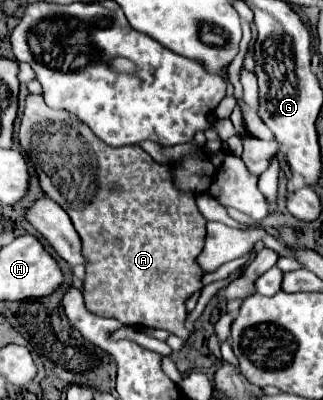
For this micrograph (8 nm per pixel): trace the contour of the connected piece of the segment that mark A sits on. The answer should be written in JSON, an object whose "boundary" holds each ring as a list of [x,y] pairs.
{"boundary":[[[29,93],[25,97],[25,111],[23,111],[23,119],[21,119],[21,127],[19,127],[19,145],[25,151],[25,155],[31,159],[41,189],[45,191],[47,197],[51,197],[55,203],[59,203],[67,215],[71,217],[75,231],[81,237],[81,245],[83,245],[83,257],[85,257],[85,279],[83,279],[83,299],[85,299],[85,307],[89,307],[89,311],[93,311],[95,315],[101,317],[113,317],[123,325],[133,325],[133,327],[153,327],[153,329],[165,329],[173,335],[177,335],[184,342],[187,342],[191,336],[191,331],[185,329],[185,317],[187,317],[187,309],[185,309],[185,299],[193,293],[199,291],[201,285],[201,277],[203,271],[201,267],[195,263],[195,257],[201,253],[203,243],[205,243],[205,217],[199,213],[195,199],[189,191],[183,191],[175,185],[175,167],[173,165],[159,165],[155,163],[139,145],[131,145],[131,147],[109,147],[105,145],[101,139],[97,139],[97,135],[93,135],[93,131],[81,123],[81,119],[77,119],[75,115],[71,115],[69,111],[57,111],[51,109],[43,95],[33,95]]]}

